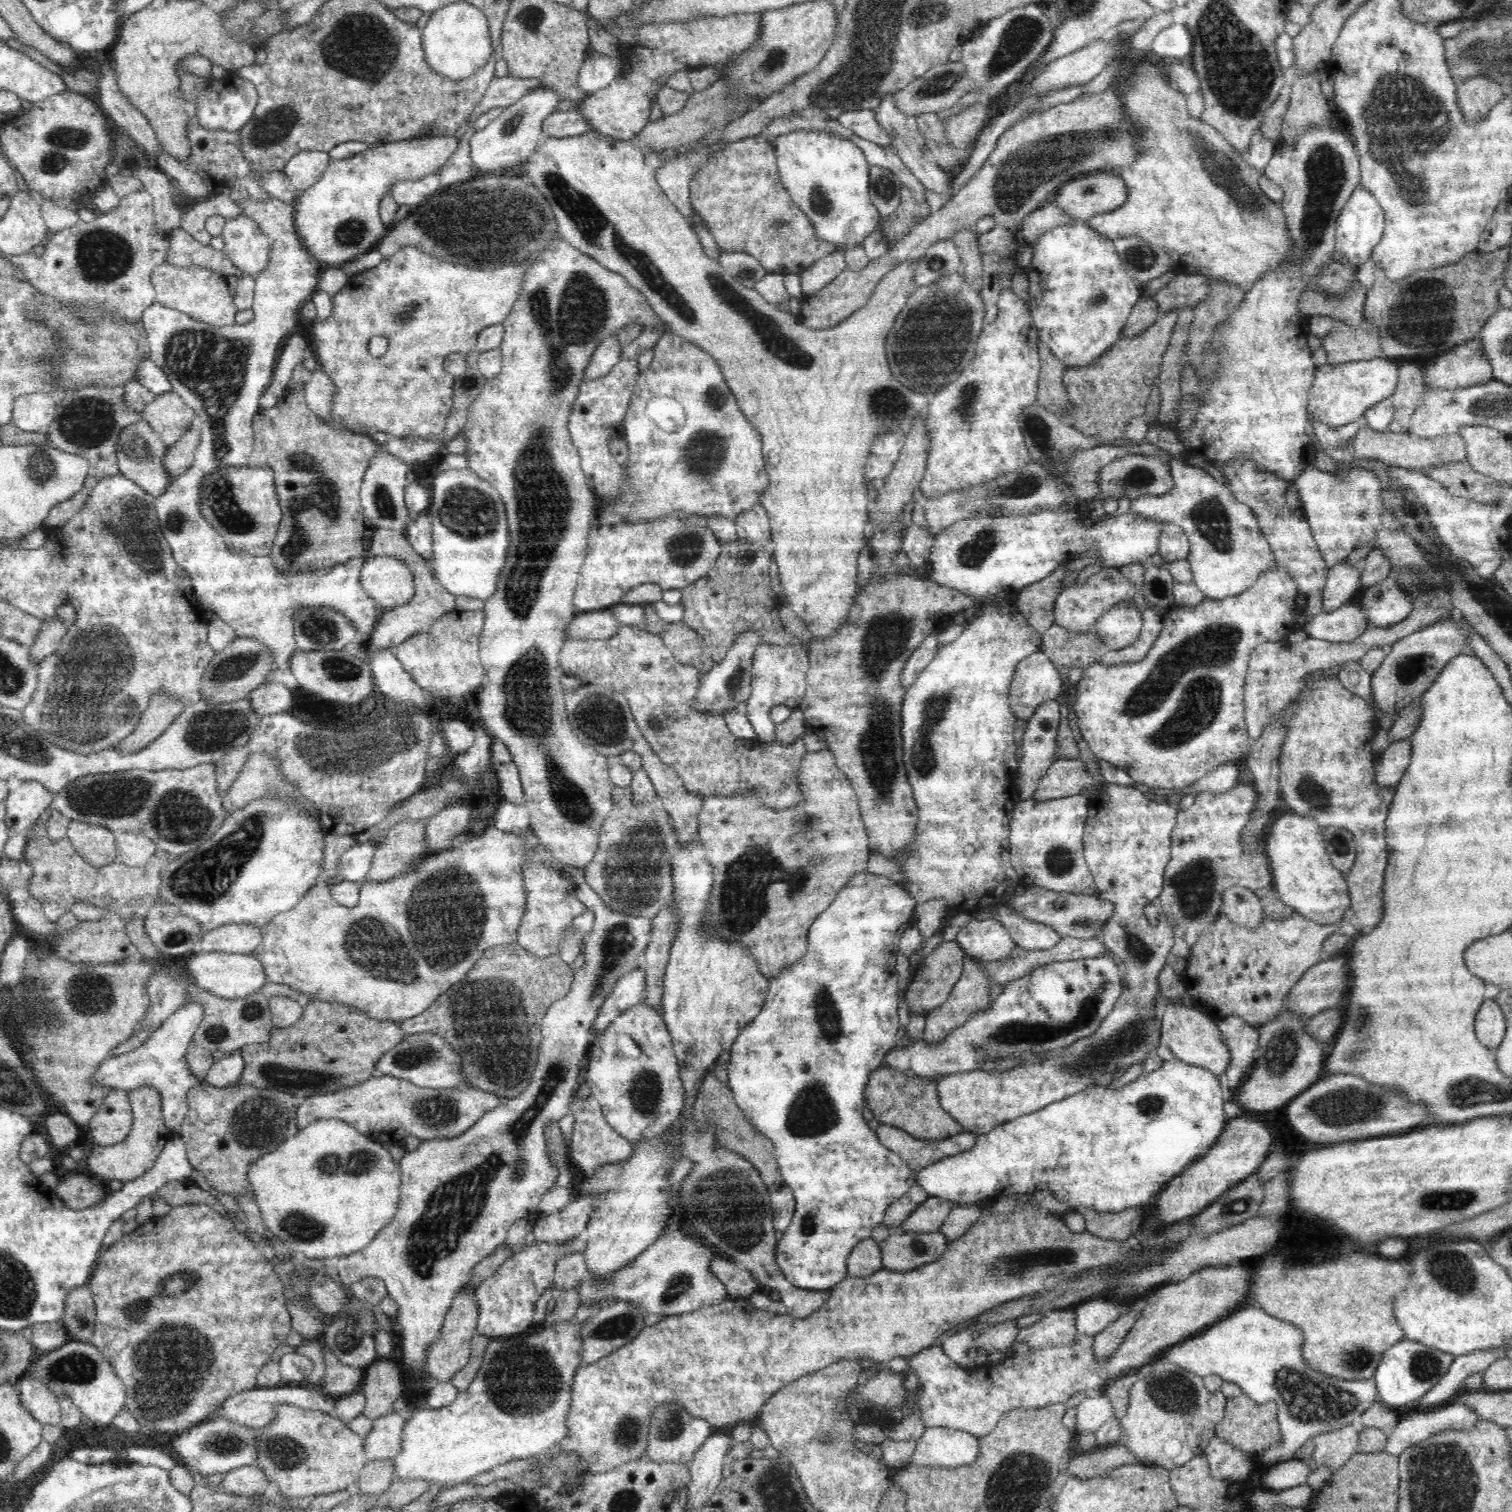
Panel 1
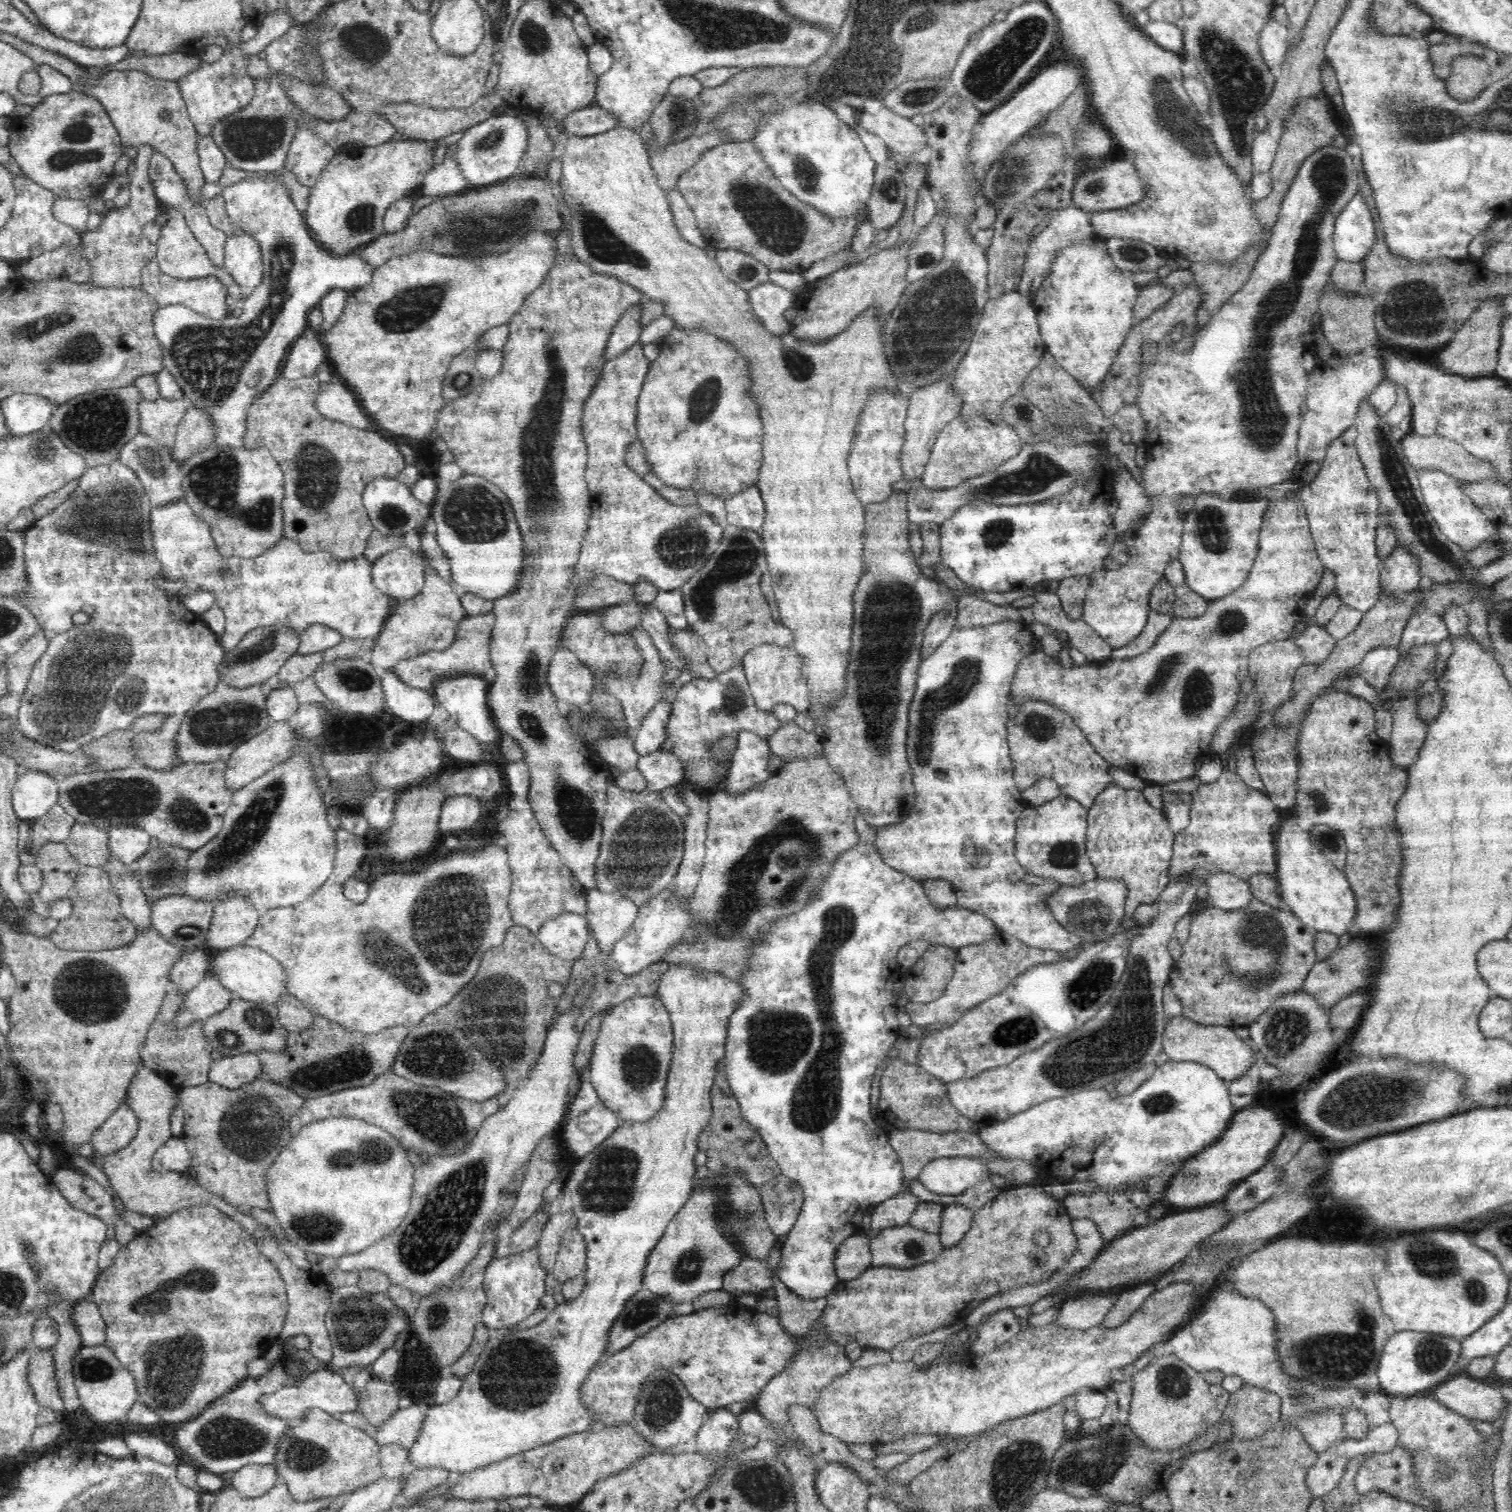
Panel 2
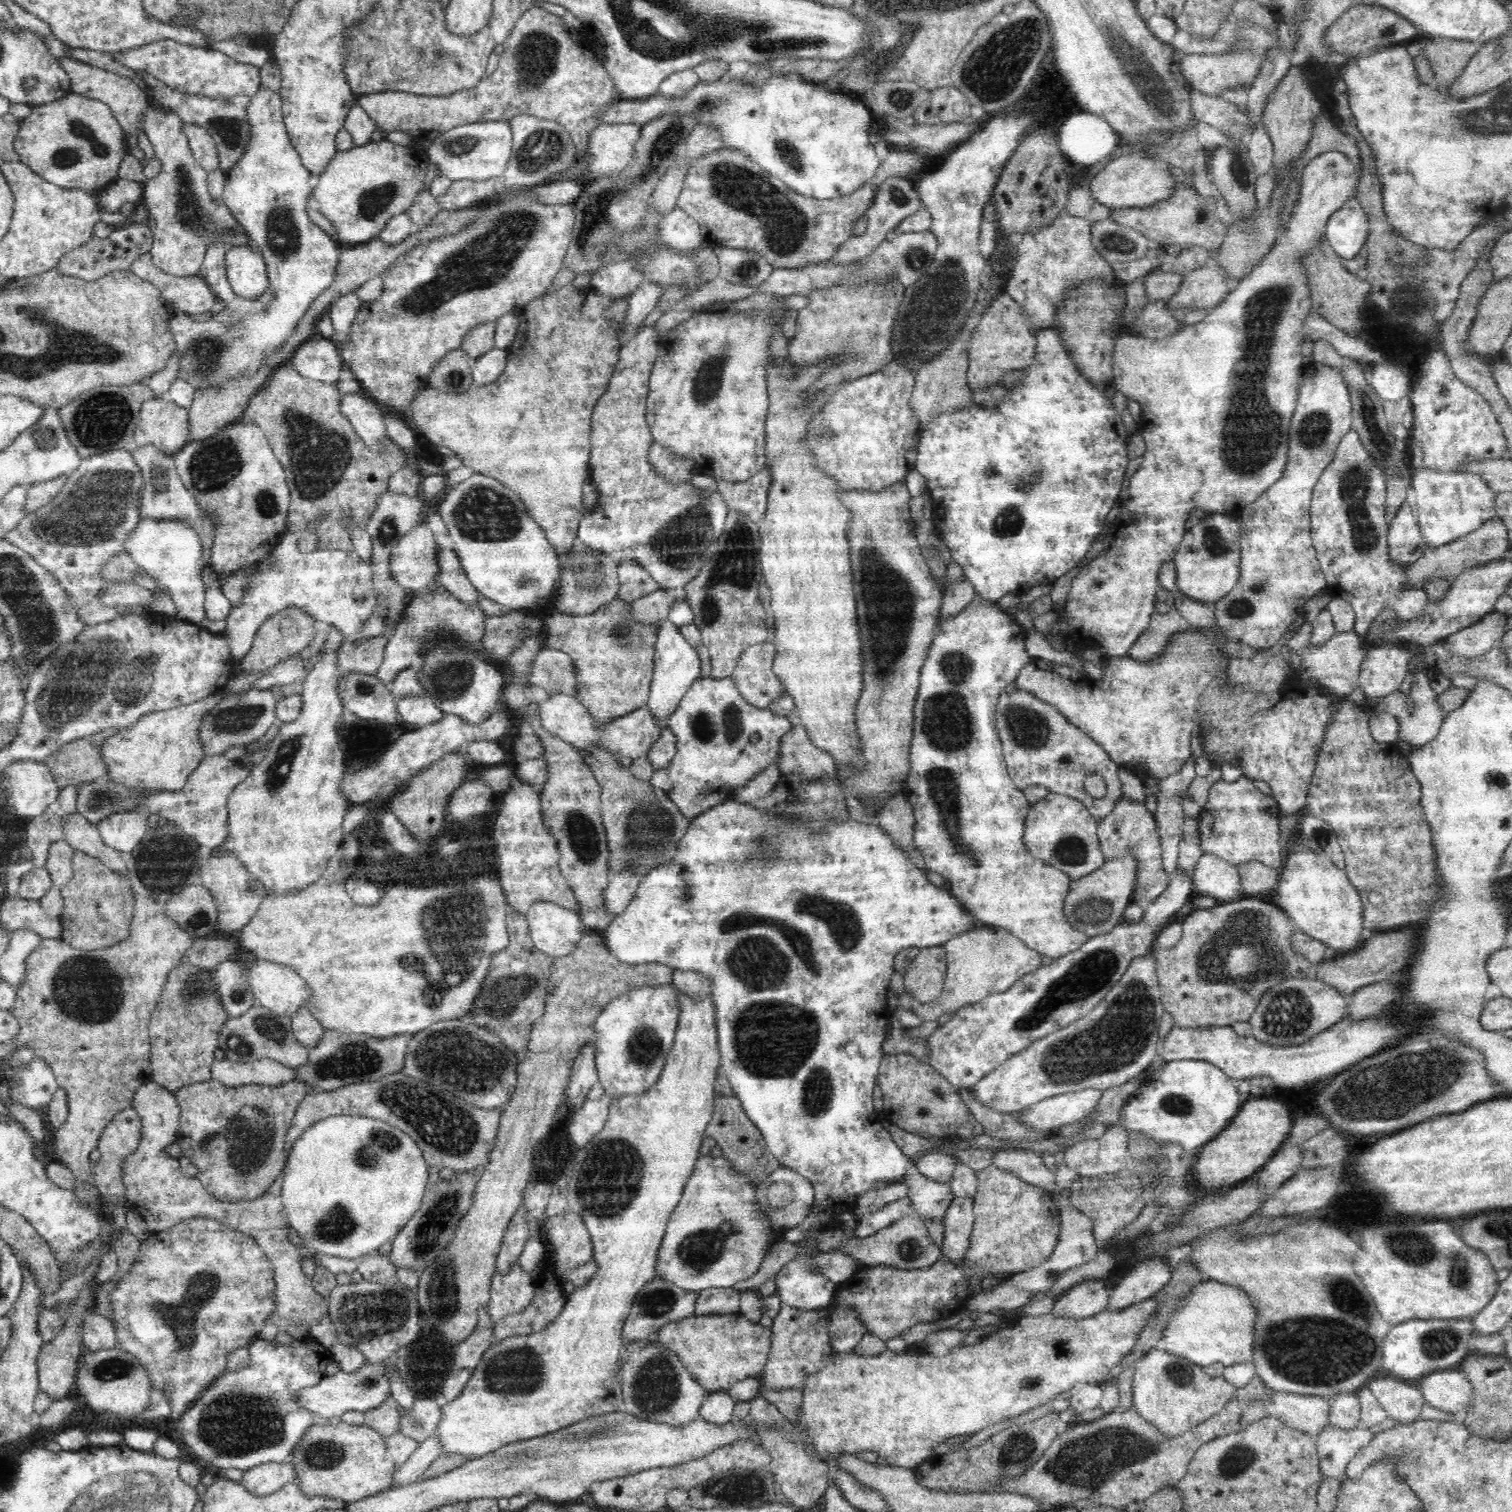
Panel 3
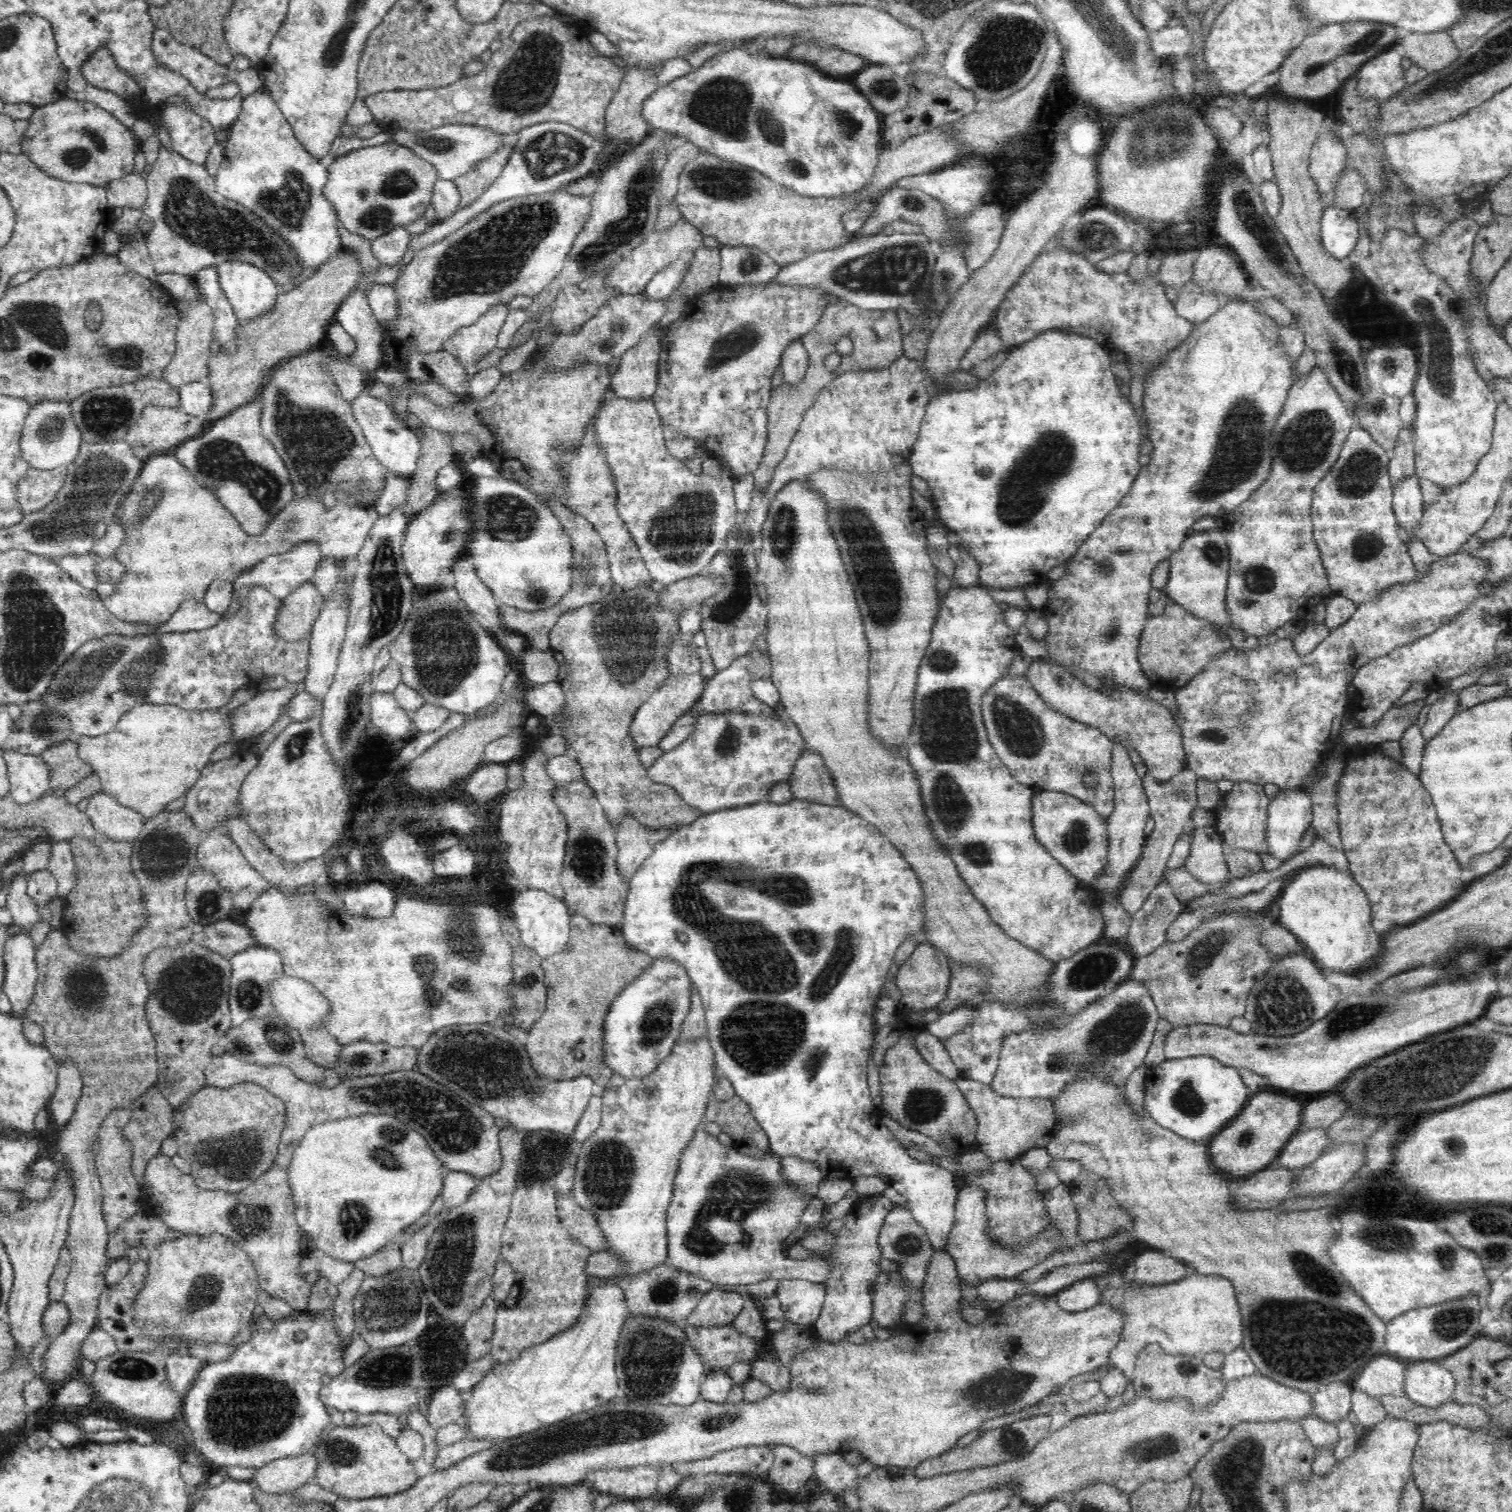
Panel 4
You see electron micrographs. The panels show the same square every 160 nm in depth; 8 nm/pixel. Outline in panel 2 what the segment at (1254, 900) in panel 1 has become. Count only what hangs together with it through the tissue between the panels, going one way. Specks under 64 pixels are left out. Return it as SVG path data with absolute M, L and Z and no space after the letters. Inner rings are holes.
M1214 872L1206 876L1203 889L1207 906L1224 910L1240 910L1253 901L1250 883L1231 872Z

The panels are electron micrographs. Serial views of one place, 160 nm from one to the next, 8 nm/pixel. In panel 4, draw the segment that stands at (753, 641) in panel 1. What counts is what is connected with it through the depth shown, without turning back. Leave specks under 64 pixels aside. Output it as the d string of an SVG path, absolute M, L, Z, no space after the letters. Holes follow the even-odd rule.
M744 711L704 713L695 720L692 734L680 746L660 756L646 771L650 780L672 787L686 804L705 814L770 802L767 794L771 784L789 780L802 749L806 749L805 742L792 719L776 714L752 715Z

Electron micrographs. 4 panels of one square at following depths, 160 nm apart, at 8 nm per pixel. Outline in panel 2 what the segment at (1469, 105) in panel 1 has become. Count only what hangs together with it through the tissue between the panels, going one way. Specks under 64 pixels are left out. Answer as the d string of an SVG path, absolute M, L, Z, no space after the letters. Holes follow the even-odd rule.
M1459 57L1452 64L1452 75L1445 81L1447 92L1454 100L1471 101L1488 90L1483 84L1493 74L1483 57Z

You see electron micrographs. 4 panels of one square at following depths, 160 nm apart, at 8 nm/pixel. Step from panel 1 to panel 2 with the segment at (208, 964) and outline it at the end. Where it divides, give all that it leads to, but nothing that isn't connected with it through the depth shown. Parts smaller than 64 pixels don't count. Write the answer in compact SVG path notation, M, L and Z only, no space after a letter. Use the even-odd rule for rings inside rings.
M243 944L214 952L208 973L215 974L224 988L247 1001L276 1004L276 999L286 993L284 982L286 977L281 964L267 952Z

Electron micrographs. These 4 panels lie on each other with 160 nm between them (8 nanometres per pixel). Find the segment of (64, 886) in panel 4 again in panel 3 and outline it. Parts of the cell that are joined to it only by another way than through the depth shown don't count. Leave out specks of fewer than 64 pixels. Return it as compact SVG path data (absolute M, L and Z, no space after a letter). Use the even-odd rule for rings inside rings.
M60 840L50 845L49 855L44 867L50 873L54 887L63 889L70 882L74 874L72 868L74 852L75 850L66 840Z

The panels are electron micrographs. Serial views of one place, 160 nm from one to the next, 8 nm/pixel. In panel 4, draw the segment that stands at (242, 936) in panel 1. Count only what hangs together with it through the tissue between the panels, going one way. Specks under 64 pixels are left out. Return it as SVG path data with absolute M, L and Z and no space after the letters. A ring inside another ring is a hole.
M218 826L206 832L197 853L200 868L213 874L221 886L231 894L232 906L236 912L249 911L252 904L260 898L260 894L271 887L270 883L266 882L266 879L246 860L240 847L227 834L225 826Z

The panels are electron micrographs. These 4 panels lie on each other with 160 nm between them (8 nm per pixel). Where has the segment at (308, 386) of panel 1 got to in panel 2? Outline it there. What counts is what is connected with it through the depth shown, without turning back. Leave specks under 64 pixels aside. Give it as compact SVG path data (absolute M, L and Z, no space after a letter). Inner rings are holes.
M339 380L323 384L315 398L316 410L328 420L335 420L348 426L368 428L370 417L356 400L355 394Z

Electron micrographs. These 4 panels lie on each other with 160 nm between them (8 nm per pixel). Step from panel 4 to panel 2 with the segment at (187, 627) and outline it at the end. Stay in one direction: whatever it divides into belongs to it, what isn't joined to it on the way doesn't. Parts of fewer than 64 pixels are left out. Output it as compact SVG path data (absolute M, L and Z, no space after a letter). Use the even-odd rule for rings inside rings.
M186 498L162 508L151 507L150 522L153 548L163 567L162 576L172 582L195 582L202 591L214 593L214 604L223 609L226 619L226 628L220 639L225 651L235 649L240 640L255 628L276 624L299 633L297 653L302 656L324 652L340 644L343 639L374 640L379 636L395 604L372 582L372 563L363 555L351 560L340 560L330 552L304 552L298 541L282 538L272 549L256 558L223 558L217 550L210 526L196 516Z

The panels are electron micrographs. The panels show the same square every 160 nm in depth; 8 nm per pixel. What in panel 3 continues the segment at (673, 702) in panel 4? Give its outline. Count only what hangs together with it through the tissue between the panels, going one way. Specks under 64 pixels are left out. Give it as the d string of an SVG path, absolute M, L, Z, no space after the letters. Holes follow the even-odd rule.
M563 692L550 694L547 701L535 704L535 708L540 711L542 726L552 735L573 744L579 750L599 746L616 758L636 759L647 756L649 748L660 738L662 730L668 727L668 723L659 724L655 721L655 716L652 716L647 705L627 715L610 719L607 723L596 723L588 709L576 697Z

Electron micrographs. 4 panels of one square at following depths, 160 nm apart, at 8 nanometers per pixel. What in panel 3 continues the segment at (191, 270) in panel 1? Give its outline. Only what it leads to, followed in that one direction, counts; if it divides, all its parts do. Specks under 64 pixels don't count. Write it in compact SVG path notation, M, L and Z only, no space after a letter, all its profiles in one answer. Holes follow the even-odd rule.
M150 253L138 256L130 266L130 270L139 276L142 280L152 283L168 302L168 305L176 309L187 312L189 315L204 314L210 312L212 306L217 303L216 293L212 291L210 286L204 282L204 279L198 275L194 276L174 276L160 270L153 262Z

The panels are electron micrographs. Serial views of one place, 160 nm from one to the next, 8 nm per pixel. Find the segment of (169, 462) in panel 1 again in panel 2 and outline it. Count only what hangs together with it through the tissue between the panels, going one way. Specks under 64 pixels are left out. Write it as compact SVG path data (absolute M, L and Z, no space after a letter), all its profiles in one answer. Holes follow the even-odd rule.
M189 404L178 425L171 458L182 465L184 461L196 456L196 453L212 447L214 441L215 432L209 416L200 408Z

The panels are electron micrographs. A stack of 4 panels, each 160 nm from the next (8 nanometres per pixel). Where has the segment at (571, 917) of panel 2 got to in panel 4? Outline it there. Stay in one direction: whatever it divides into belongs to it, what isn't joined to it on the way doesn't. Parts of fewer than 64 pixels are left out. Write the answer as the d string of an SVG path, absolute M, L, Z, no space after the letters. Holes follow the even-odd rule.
M526 890L512 894L509 911L512 912L512 920L516 923L516 929L520 931L520 939L527 947L532 948L543 959L562 952L570 938L570 910L567 904L544 890Z

